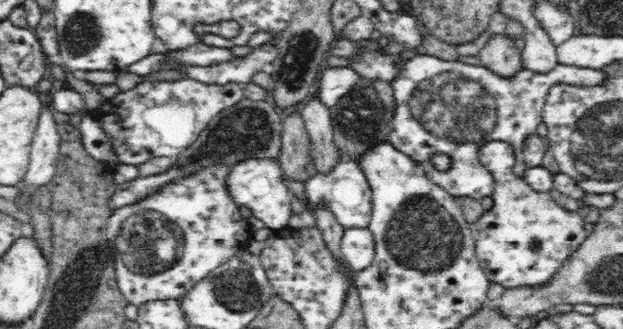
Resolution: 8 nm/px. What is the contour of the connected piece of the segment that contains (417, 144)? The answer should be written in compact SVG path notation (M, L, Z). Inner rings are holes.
M420 53L405 63L405 70L401 73L401 77L392 85L397 112L394 117L392 116L391 123L394 129L390 142L398 151L418 163L428 179L443 187L453 198L468 197L480 201L484 197L492 197L495 193L495 179L481 162L481 147L488 142L509 143L513 147L516 158L515 174L524 177L529 167L526 165L523 151L528 139L537 135L536 129L543 123L543 109L550 87L560 81L594 84L599 80L602 80L602 73L598 73L596 69L560 63L549 72L524 68L515 78L506 80L482 65L475 66L458 60L443 61ZM438 151L447 153L454 161L454 166L446 173L438 172L430 162L430 155Z

